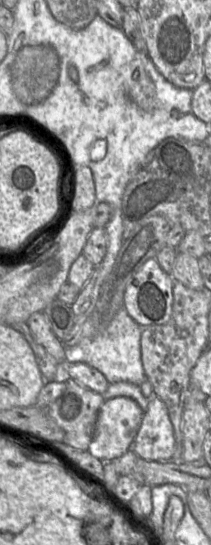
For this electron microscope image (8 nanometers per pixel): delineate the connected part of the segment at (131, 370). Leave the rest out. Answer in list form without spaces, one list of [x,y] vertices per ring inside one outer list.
[[[123,306],[108,327],[93,338],[85,338],[73,347],[65,348],[66,363],[85,363],[100,371],[110,383],[130,382],[141,385],[147,378],[141,358],[143,327],[136,323]]]

